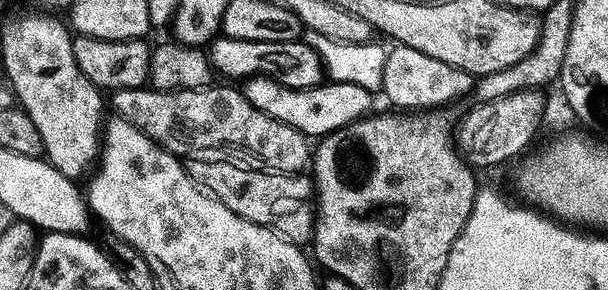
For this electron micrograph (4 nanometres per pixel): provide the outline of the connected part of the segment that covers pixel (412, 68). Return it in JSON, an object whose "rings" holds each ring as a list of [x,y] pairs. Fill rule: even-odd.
{"rings":[[[396,45],[385,59],[382,93],[383,96],[388,96],[389,103],[396,108],[393,110],[420,115],[425,111],[447,110],[447,105],[452,105],[463,97],[472,97],[477,84],[477,78],[471,77],[466,71],[458,71],[458,67],[450,67],[450,63],[430,59],[430,55],[414,51],[414,47]]]}

